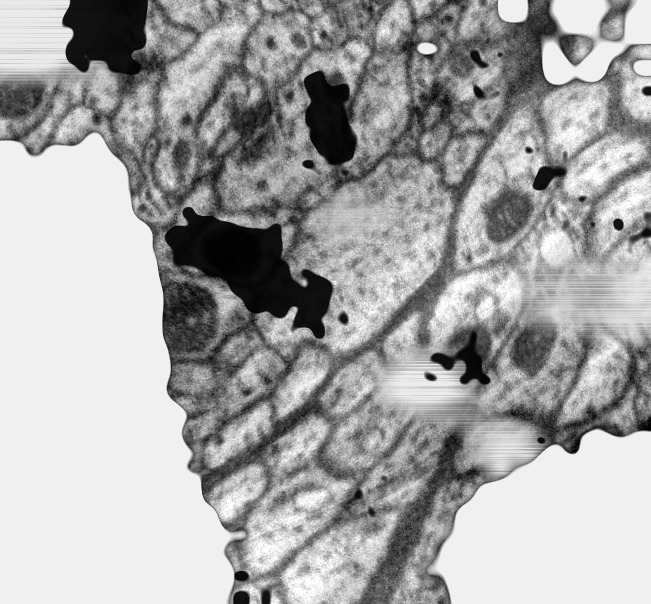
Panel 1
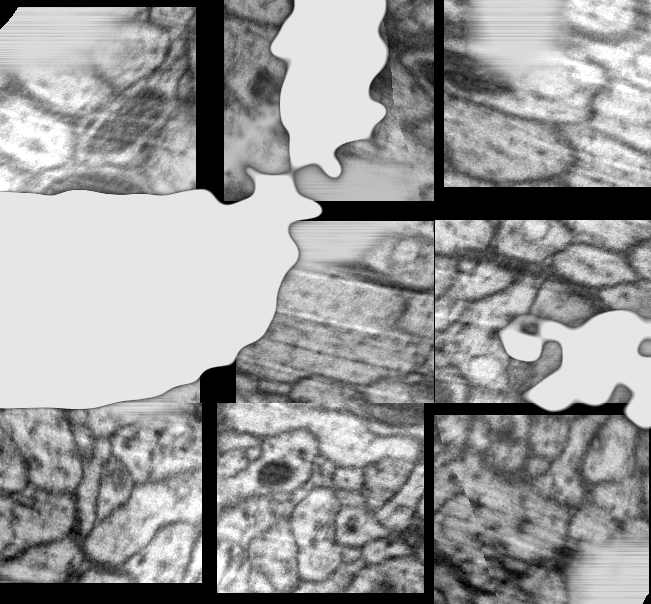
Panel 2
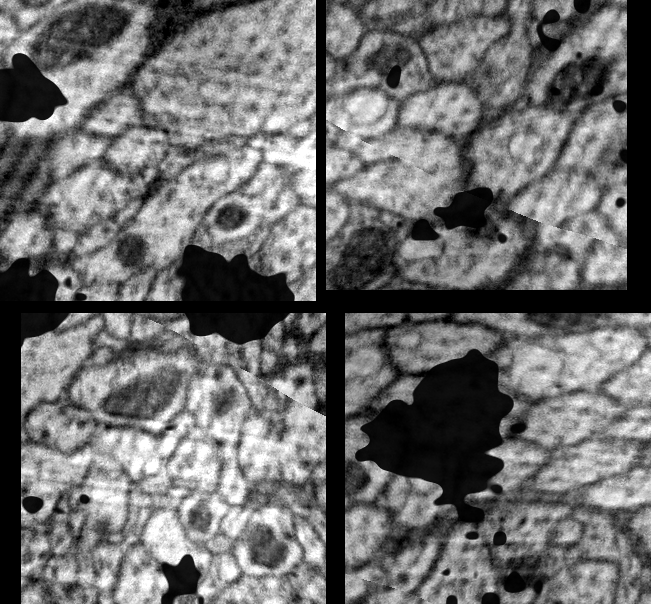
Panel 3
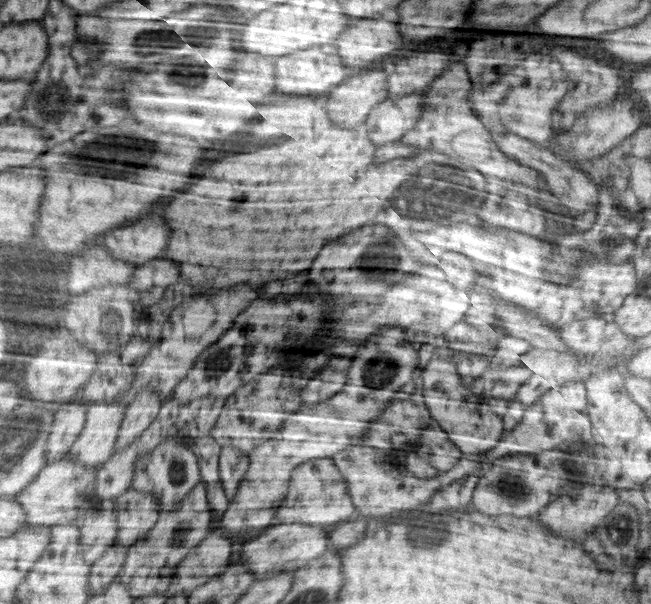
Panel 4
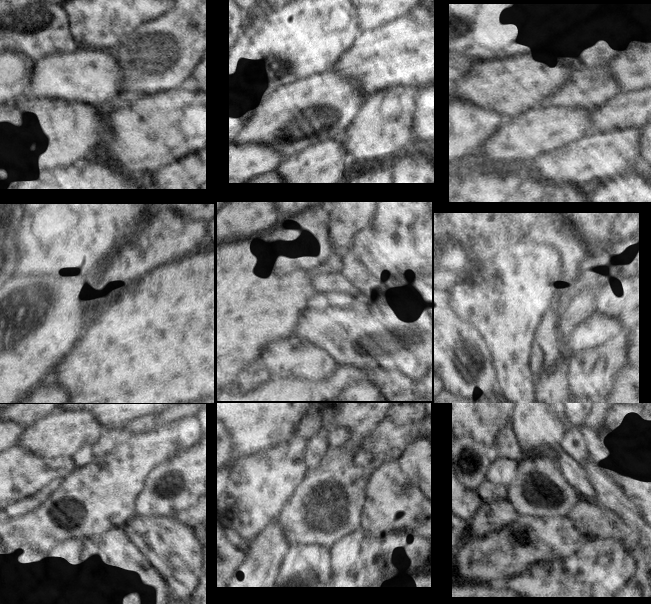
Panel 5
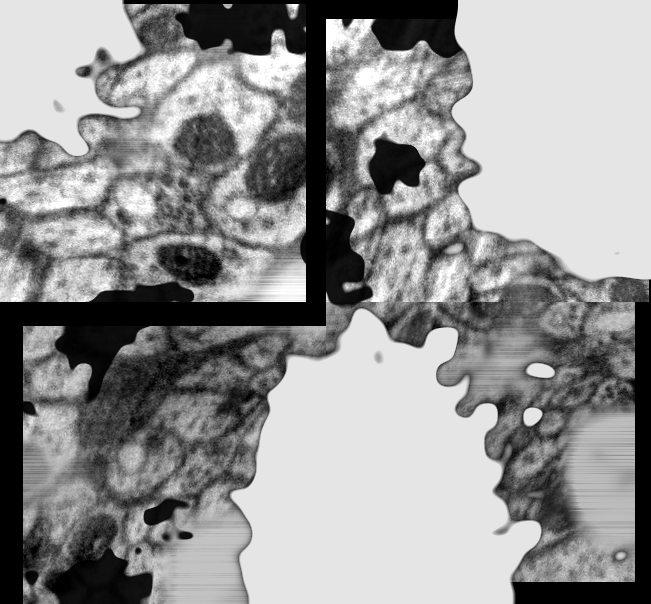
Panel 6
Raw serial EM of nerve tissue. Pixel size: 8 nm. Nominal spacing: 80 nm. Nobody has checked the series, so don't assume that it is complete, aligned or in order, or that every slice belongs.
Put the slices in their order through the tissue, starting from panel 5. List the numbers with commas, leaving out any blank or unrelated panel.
5, 3, 2, 4, 1, 6

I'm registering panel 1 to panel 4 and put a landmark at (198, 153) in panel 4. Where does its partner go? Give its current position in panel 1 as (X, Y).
(464, 252)

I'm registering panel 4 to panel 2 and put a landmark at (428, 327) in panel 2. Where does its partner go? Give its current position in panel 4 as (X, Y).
(348, 119)

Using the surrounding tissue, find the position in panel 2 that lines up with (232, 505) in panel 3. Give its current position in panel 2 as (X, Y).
(382, 536)

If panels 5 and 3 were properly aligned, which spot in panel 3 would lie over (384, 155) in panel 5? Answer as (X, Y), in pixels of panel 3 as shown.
(423, 529)

